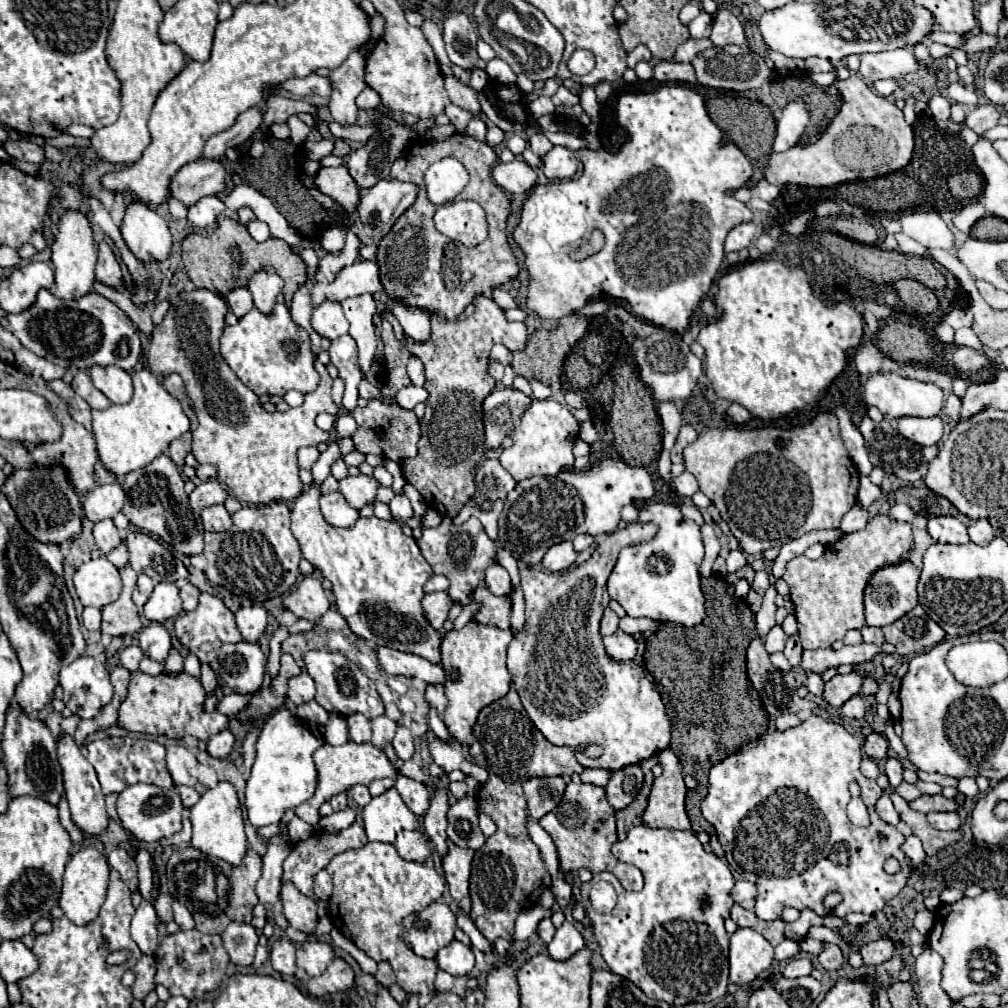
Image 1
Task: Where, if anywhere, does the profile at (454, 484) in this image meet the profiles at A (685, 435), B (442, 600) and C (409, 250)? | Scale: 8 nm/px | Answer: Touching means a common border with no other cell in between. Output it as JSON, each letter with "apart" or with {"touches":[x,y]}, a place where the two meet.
{"A":"apart","B":"apart","C":{"touches":[461,312]}}

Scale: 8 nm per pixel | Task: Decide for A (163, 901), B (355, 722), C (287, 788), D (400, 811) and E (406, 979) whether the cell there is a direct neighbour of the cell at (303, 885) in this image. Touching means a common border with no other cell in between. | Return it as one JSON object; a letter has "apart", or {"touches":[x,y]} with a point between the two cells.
{"A":"apart","B":"apart","C":"apart","D":{"touches":[365,833]},"E":{"touches":[345,851]}}

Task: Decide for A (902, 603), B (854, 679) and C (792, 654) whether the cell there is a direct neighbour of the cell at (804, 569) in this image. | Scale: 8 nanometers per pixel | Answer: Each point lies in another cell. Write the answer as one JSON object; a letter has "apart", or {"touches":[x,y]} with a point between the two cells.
{"A":{"touches":[869,582]},"B":"apart","C":{"touches":[800,640]}}

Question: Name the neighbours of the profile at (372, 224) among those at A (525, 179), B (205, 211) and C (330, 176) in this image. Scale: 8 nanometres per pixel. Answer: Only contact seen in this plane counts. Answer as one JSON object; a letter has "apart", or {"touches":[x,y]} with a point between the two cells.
{"A":"apart","B":"apart","C":{"touches":[358,202]}}

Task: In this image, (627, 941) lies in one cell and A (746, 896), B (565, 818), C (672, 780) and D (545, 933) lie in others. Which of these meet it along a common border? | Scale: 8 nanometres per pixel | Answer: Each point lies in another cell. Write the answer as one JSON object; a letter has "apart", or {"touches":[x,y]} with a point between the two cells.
{"A":{"touches":[731,890]},"B":{"touches":[617,877]},"C":{"touches":[665,827]},"D":"apart"}

